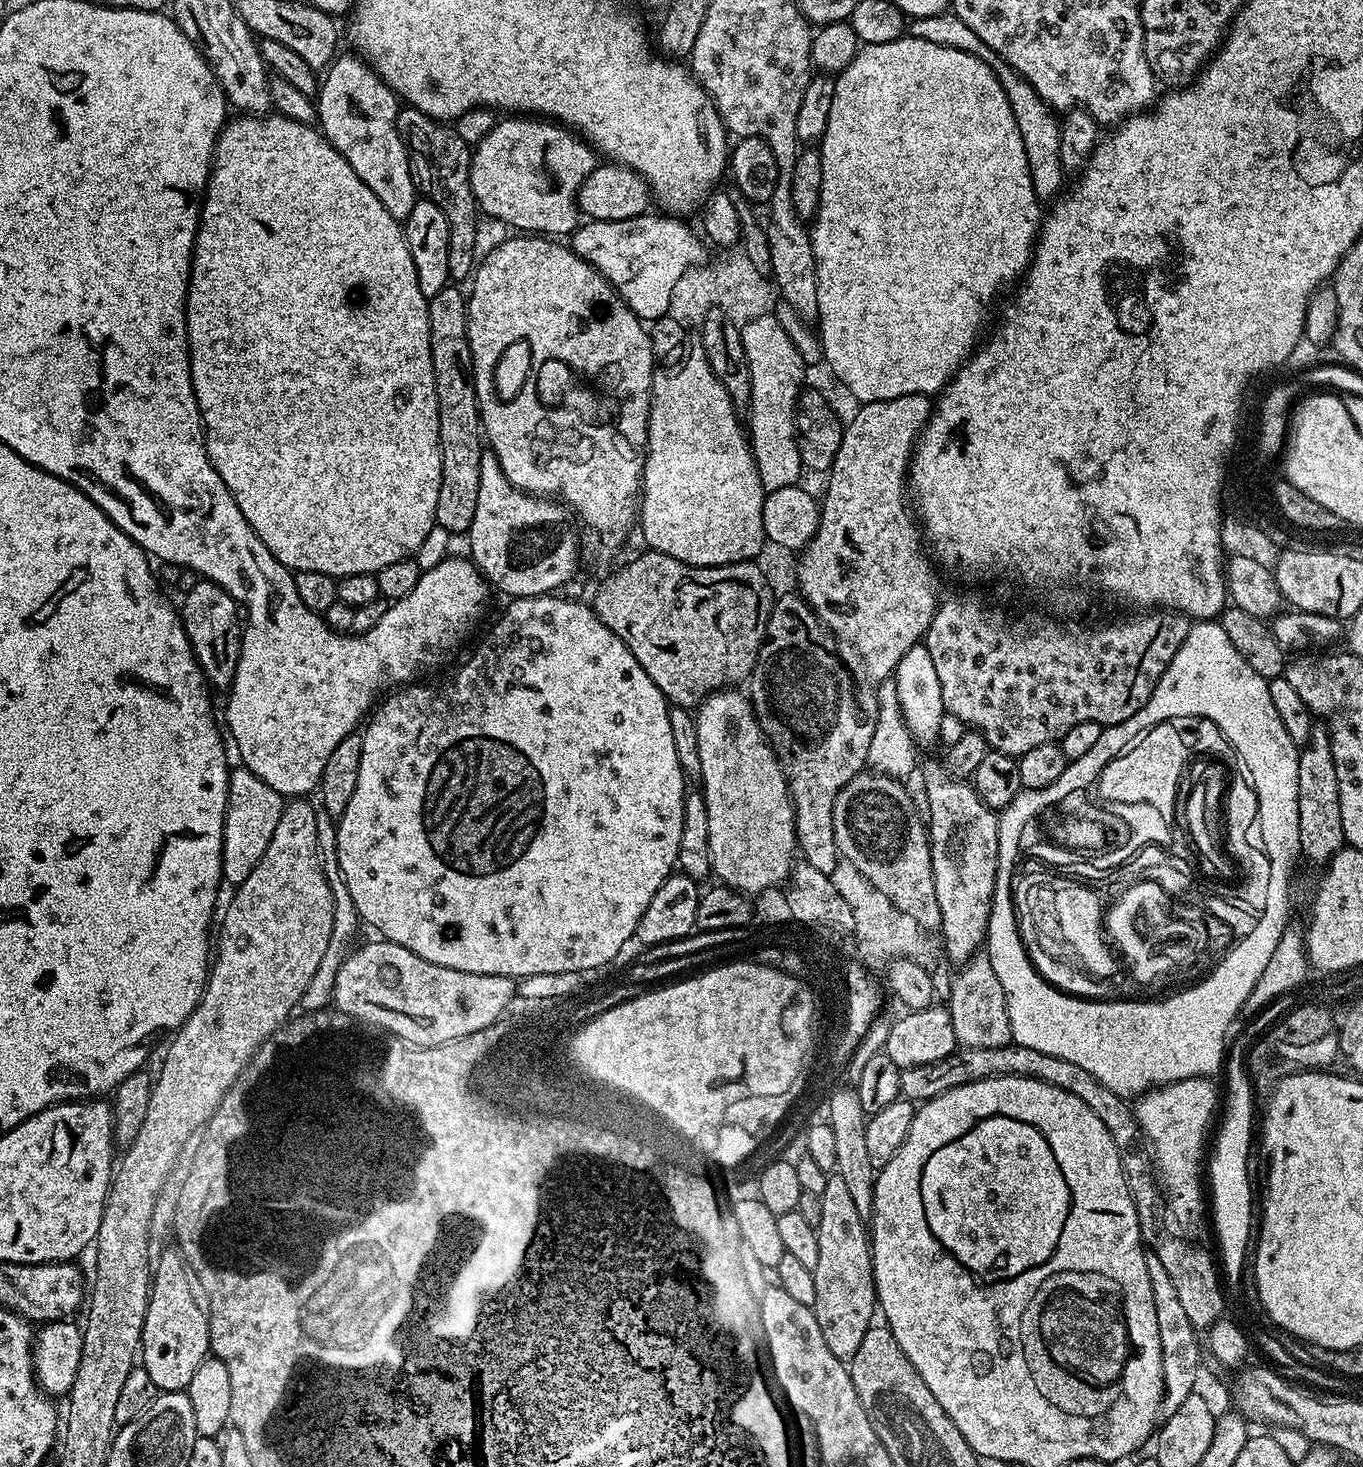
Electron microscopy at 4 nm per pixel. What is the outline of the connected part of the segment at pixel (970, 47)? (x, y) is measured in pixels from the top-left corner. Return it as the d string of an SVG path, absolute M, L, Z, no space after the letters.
M951 10L926 18L915 18L907 25L906 32L909 36L922 38L926 42L934 42L937 46L949 47L952 50L965 51L966 54L976 55L978 59L992 68L998 82L1001 83L1006 92L1006 98L1009 99L1010 109L1014 112L1015 121L1018 122L1036 199L1041 202L1055 201L1065 191L1064 179L1066 179L1066 173L1062 166L1060 120L1054 109L1038 94L1038 90L1034 90L1034 86L1030 86L1030 82L1026 82L1026 78L1022 78L1022 74L1013 70L995 50L986 46L986 42L982 42L982 38L978 38L978 34L974 34L974 30L970 30L970 26L966 26L966 22L962 22L962 18L958 18L955 12Z

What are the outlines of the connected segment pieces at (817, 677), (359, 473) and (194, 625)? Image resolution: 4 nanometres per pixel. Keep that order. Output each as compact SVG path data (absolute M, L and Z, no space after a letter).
M795 591L786 594L785 596L775 597L772 613L768 619L768 634L764 645L760 647L760 653L756 659L756 665L750 677L750 683L746 688L747 695L752 702L752 710L756 713L756 721L760 723L760 729L763 730L765 738L768 739L774 751L776 751L776 758L780 762L780 767L784 769L784 776L788 779L788 792L792 795L792 808L796 811L796 843L799 851L804 852L803 859L810 866L818 866L818 870L831 874L836 863L840 861L841 855L839 848L835 842L834 830L834 806L835 799L838 798L839 792L851 779L856 775L865 771L868 763L867 755L870 752L870 742L874 735L875 715L868 714L864 716L864 712L860 709L860 700L856 697L856 688L852 685L852 676L848 673L849 665L845 663L839 656L835 656L832 652L827 652L820 644L815 644L812 641L812 636L808 633L808 623L814 620L814 611L811 605L803 596L797 594Z
M240 114L240 115L237 115L237 116L236 116L236 117L235 117L235 118L236 118L236 119L237 119L237 120L232 120L232 119L229 119L229 120L228 120L228 121L227 121L227 123L225 123L225 126L224 126L224 129L223 129L223 130L221 130L221 132L220 132L220 136L219 136L219 137L218 137L218 139L216 139L216 152L215 152L215 153L214 153L214 155L212 155L212 171L211 171L211 172L209 172L209 174L208 174L208 188L207 188L207 189L206 189L206 191L205 191L205 192L204 192L204 203L203 203L203 204L201 204L201 206L200 206L200 226L199 226L199 228L197 228L197 229L196 229L196 244L195 244L195 245L194 245L194 246L193 246L193 248L192 248L192 274L191 274L191 276L189 276L189 277L188 277L188 302L187 302L187 305L186 305L186 311L187 311L187 313L188 313L188 362L189 362L189 364L191 364L191 365L192 365L192 389L193 389L193 390L194 390L194 394L195 394L195 395L196 395L196 401L197 401L197 402L198 402L198 406L199 406L199 407L200 407L200 423L201 423L201 424L203 424L203 425L204 425L204 448L205 448L205 449L206 449L206 450L207 450L207 452L208 452L208 457L209 457L209 458L210 458L210 462L211 462L211 463L212 463L212 465L213 465L213 466L214 466L214 470L215 470L215 471L216 471L216 472L217 472L217 473L218 473L218 475L220 475L220 477L221 477L221 478L222 478L222 482L226 482L226 486L227 486L227 487L228 487L228 489L229 489L229 490L230 490L230 494L231 494L231 495L232 495L232 497L233 497L233 498L234 498L234 502L238 502L238 510L242 510L242 514L243 514L243 515L244 515L244 517L245 517L245 518L246 518L246 522L247 522L247 523L248 523L248 524L249 524L249 526L251 526L251 528L252 528L252 529L253 529L253 530L254 530L254 534L258 534L258 538L262 538L262 542L263 542L263 543L264 543L264 545L266 545L266 546L267 546L267 548L268 548L268 549L269 549L269 550L270 550L270 554L274 554L274 558L275 558L275 559L276 559L276 560L277 560L277 561L278 561L278 562L282 562L282 563L283 563L283 564L284 564L284 565L285 565L285 566L287 566L287 567L288 567L288 569L290 569L290 570L291 570L291 571L292 571L292 572L301 572L301 571L302 571L302 570L318 570L318 574L330 574L330 575L331 575L331 576L335 576L335 577L337 577L337 578L339 578L339 577L342 577L342 576L349 576L349 575L350 575L350 574L375 574L375 572L377 572L377 571L378 571L378 570L382 570L382 566L390 566L390 562L398 562L398 561L399 561L399 560L406 560L406 559L409 559L409 558L412 558L412 557L415 557L415 555L416 555L416 552L417 552L417 551L418 551L418 550L419 550L419 547L420 547L420 546L422 546L422 542L424 542L424 541L425 541L425 539L426 539L426 534L429 534L429 532L430 532L430 530L431 530L431 528L432 528L432 527L434 527L434 526L436 526L436 525L437 525L437 523L436 523L436 507L437 507L437 506L438 506L438 490L439 490L439 489L440 489L440 483L441 483L441 482L442 482L442 458L441 458L441 457L440 457L440 427L439 427L439 426L438 426L438 398L437 398L437 397L436 397L436 383L435 383L435 382L434 382L434 366L433 366L433 365L432 365L432 359L431 359L431 358L430 358L430 318L429 318L429 317L428 317L428 301L429 301L429 297L426 297L426 296L424 296L424 295L423 295L423 294L422 294L422 290L421 290L421 289L420 289L420 287L418 287L418 274L417 274L417 273L416 273L416 271L415 271L415 270L414 270L414 258L410 258L410 250L409 250L409 249L408 249L408 247L407 247L407 246L406 246L406 238L405 238L405 237L404 237L404 230L403 230L403 227L402 227L402 224L401 224L401 221L399 221L399 220L395 220L395 218L394 218L394 217L392 217L392 216L391 216L391 214L390 214L390 211L389 211L389 210L386 210L386 207L384 207L384 206L382 206L382 202L380 202L380 201L379 201L379 200L378 200L378 196L377 196L377 194L374 194L374 191L373 191L373 190L370 190L370 188L369 188L369 186L366 186L366 183L364 183L364 181L363 181L363 180L362 180L362 178L360 178L360 177L359 177L359 175L358 175L358 174L356 174L356 173L355 173L355 172L354 172L354 169L353 169L353 167L352 167L352 166L350 166L350 162L348 162L348 161L347 161L347 159L346 159L346 158L344 158L344 157L343 157L343 156L342 156L342 154L340 154L340 153L339 153L339 152L338 152L338 150L336 150L336 149L335 149L335 146L333 146L333 145L332 145L332 144L331 144L331 143L330 143L330 141L328 141L328 139L327 139L327 137L325 137L325 136L324 136L324 134L323 134L323 133L322 133L322 131L321 131L321 129L320 129L320 128L319 128L319 127L316 127L316 126L313 126L313 125L312 125L312 124L303 124L303 123L302 123L302 122L294 122L294 121L293 121L293 120L291 120L291 119L290 119L290 118L286 118L286 117L285 117L285 116L281 116L281 115L279 115L279 114L265 114L265 115L263 115L263 116L250 116L250 115L247 115L247 114Z
M200 578L195 582L197 584L184 596L184 605L179 605L180 621L186 630L186 638L190 642L198 666L204 671L204 679L213 689L227 690L232 686L236 667L242 659L242 612L236 599L226 590L222 590L222 586L218 586L213 580Z

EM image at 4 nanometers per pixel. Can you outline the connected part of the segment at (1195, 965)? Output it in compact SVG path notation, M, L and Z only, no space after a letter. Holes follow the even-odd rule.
M1201 620L1193 623L1189 627L1186 638L1182 642L1182 646L1178 650L1178 654L1174 654L1172 664L1166 666L1166 670L1162 674L1162 678L1158 682L1158 686L1154 686L1154 694L1150 694L1148 699L1156 710L1160 710L1165 718L1174 714L1203 714L1203 716L1216 716L1217 723L1221 724L1224 732L1228 732L1232 736L1232 740L1236 740L1236 749L1234 749L1237 757L1250 758L1250 766L1253 767L1254 772L1258 775L1257 787L1258 795L1262 797L1262 815L1265 821L1265 833L1268 835L1268 840L1274 845L1276 853L1274 854L1274 864L1278 870L1278 897L1273 895L1266 902L1264 907L1264 920L1254 924L1248 932L1243 935L1242 942L1234 946L1232 956L1228 956L1228 940L1232 940L1232 929L1230 924L1204 924L1204 928L1208 928L1208 932L1204 932L1204 928L1148 928L1148 932L1152 932L1152 940L1148 940L1148 936L1144 936L1144 932L1140 932L1140 928L1132 928L1130 930L1126 926L1126 936L1120 942L1122 944L1122 966L1126 968L1126 972L1122 970L1114 970L1114 974L1072 974L1078 972L1074 970L1076 962L1062 962L1062 936L1060 936L1060 914L1058 914L1058 894L1066 890L1066 882L1076 880L1076 868L1082 864L1082 854L1074 854L1072 848L1078 848L1078 844L1074 842L1072 836L1072 828L1064 828L1064 822L1056 824L1056 830L1052 830L1052 834L1044 834L1044 836L1020 836L1020 828L1024 828L1024 824L1028 824L1028 820L1032 820L1032 816L1036 816L1036 812L1040 812L1040 808L1044 808L1044 801L1047 804L1052 804L1052 800L1060 800L1060 796L1064 796L1064 792L1072 792L1072 788L1080 788L1082 780L1074 774L1074 765L1069 763L1066 770L1062 770L1062 778L1058 778L1058 782L1050 782L1050 786L1046 786L1042 790L1030 790L1025 788L1014 798L1014 802L1010 802L1010 806L1006 806L998 816L1000 821L1000 841L998 842L998 870L996 871L996 889L994 890L994 898L992 899L992 913L990 914L990 922L988 923L988 935L986 937L986 953L994 971L998 974L998 979L1002 982L1002 987L1005 991L1006 1006L1009 1007L1010 1026L1012 1027L1012 1039L1019 1042L1022 1046L1030 1046L1033 1050L1044 1050L1046 1054L1054 1054L1054 1058L1066 1058L1066 1062L1074 1062L1077 1066L1082 1066L1082 1070L1086 1070L1089 1074L1094 1074L1094 1078L1098 1078L1098 1082L1102 1082L1102 1086L1106 1086L1110 1090L1114 1090L1114 1094L1123 1096L1125 1098L1139 1098L1146 1092L1152 1091L1157 1086L1165 1084L1173 1084L1179 1080L1186 1078L1194 1078L1195 1076L1203 1076L1205 1078L1212 1078L1223 1069L1224 1061L1226 1059L1226 1044L1220 1040L1228 1040L1230 1033L1225 1028L1218 1028L1214 1024L1214 1016L1208 1008L1208 1004L1216 1004L1216 1012L1222 1012L1224 1020L1228 1020L1233 1025L1237 1023L1238 1017L1244 1011L1244 1003L1246 998L1250 998L1250 990L1254 990L1258 978L1262 978L1262 970L1266 970L1266 962L1270 962L1270 954L1274 954L1274 946L1278 946L1278 938L1282 938L1285 928L1289 925L1289 919L1284 919L1284 911L1288 908L1288 899L1291 898L1292 892L1288 889L1288 883L1291 882L1292 876L1288 873L1288 868L1292 868L1296 864L1296 859L1301 859L1302 853L1300 850L1300 843L1298 842L1298 762L1300 761L1301 749L1292 741L1290 734L1286 734L1286 726L1282 726L1282 718L1278 718L1278 710L1274 710L1274 702L1270 698L1268 691L1268 681L1262 678L1262 674L1254 674L1254 669L1251 668L1250 662L1246 662L1246 658L1242 658L1242 654L1238 654L1238 650L1234 650L1234 645L1230 643L1230 638L1226 638L1226 630L1222 630L1222 626L1216 620ZM1176 944L1180 944L1180 948L1188 948L1188 944L1192 944L1192 948L1200 948L1200 952L1204 952L1204 948L1208 948L1208 960L1200 960L1200 956L1188 956L1188 952L1164 952L1164 948L1176 948ZM1048 980L1054 980L1062 986L1066 986L1068 990L1074 992L1094 992L1096 984L1108 984L1108 990L1112 996L1120 996L1118 988L1126 986L1126 980L1140 984L1142 986L1142 996L1150 994L1150 996L1158 996L1162 1000L1168 1000L1168 1004L1149 1004L1150 1000L1144 998L1144 1002L1140 1004L1076 1004L1076 1000L1064 1000L1064 996L1056 996L1056 992L1052 992L1052 988L1044 988L1044 984ZM1224 996L1228 996L1228 1000L1238 1000L1238 1002L1228 1002L1224 1004Z

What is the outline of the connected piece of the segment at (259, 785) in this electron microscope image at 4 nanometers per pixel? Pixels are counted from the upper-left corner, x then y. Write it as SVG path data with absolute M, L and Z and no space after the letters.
M233 767L229 771L227 810L223 826L223 870L221 877L230 886L241 884L261 861L281 818L285 797L267 786L249 768Z

